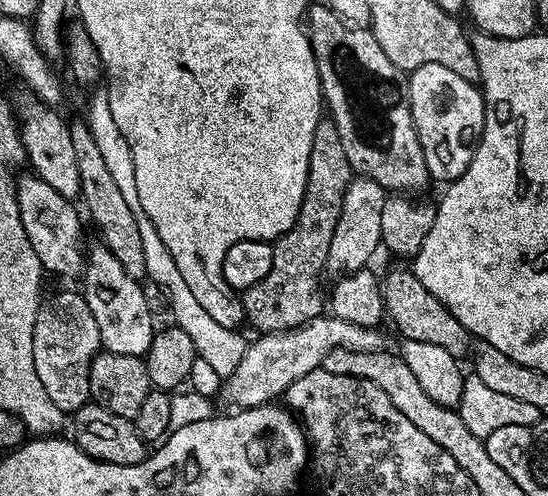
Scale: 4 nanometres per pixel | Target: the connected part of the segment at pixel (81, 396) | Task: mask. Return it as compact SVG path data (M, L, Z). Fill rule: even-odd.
M79 291L60 292L41 303L34 318L34 370L38 370L38 382L58 410L71 414L89 403L90 366L101 348L98 322L94 322L94 314L90 314L90 306Z

